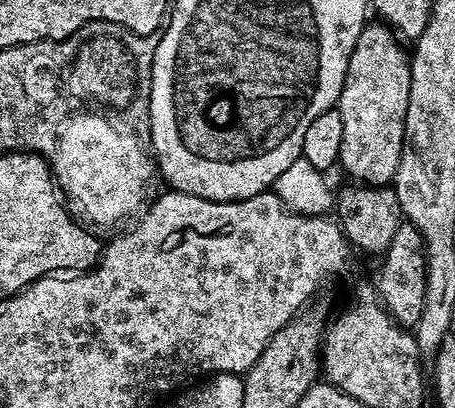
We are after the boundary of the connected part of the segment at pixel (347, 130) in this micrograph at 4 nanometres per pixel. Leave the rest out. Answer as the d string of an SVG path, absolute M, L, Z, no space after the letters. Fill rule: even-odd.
M371 21L357 37L357 45L349 57L347 76L339 94L337 110L341 113L342 136L338 166L343 167L354 182L369 187L390 184L395 178L399 162L403 156L405 137L405 113L409 109L409 81L411 80L411 60L408 48L403 48L400 36L382 21Z

